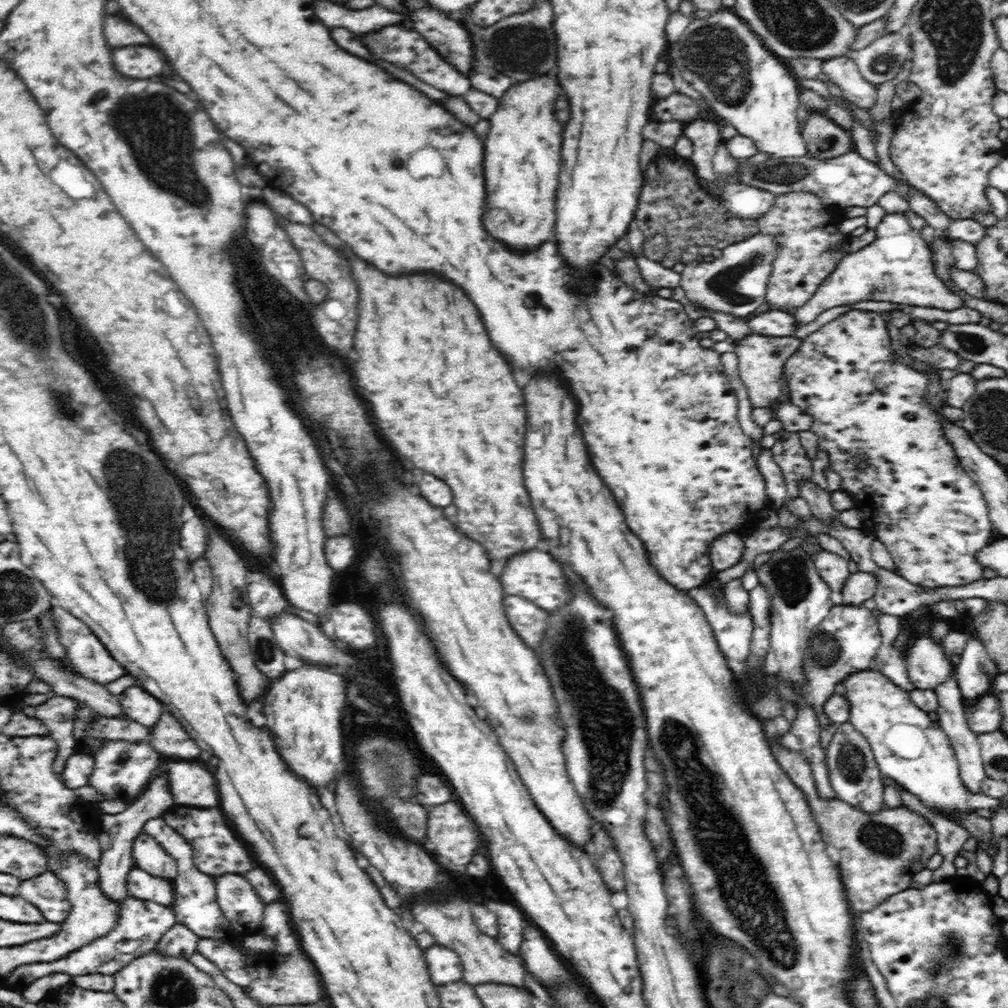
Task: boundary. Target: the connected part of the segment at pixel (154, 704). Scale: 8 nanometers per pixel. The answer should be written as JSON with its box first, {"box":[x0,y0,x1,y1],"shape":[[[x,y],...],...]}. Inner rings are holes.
{"box":[118,685,164,729],"shape":[[[136,685],[118,695],[118,701],[122,705],[123,714],[128,719],[135,720],[148,729],[158,722],[164,708],[154,696],[150,696],[148,692],[144,692],[144,689]]]}

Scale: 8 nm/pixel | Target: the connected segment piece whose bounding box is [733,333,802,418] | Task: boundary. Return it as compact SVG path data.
M754 333L733 342L734 354L738 357L739 375L754 408L770 407L774 418L777 418L782 394L780 377L783 374L783 366L786 360L798 350L801 342L802 339L796 337L770 337Z

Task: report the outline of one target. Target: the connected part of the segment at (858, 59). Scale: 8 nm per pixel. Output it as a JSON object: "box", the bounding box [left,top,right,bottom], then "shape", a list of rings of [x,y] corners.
{"box":[847,32,913,84],"shape":[[[892,32],[892,34],[884,34],[868,44],[862,50],[850,51],[847,56],[850,56],[856,63],[860,74],[870,84],[882,84],[886,81],[896,78],[902,72],[903,64],[906,61],[912,60],[913,46],[911,46],[911,39],[908,34],[901,32]]]}

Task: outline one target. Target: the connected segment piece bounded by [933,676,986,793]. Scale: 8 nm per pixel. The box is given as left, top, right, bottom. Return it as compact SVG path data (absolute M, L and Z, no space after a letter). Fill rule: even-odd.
M950 676L944 684L938 684L933 690L938 698L938 725L944 730L948 736L949 742L955 752L955 757L958 759L958 768L960 778L964 787L970 793L981 793L981 782L986 778L983 767L983 758L981 757L981 748L978 741L978 735L968 729L966 717L964 716L964 704L962 703L962 694L954 676Z

